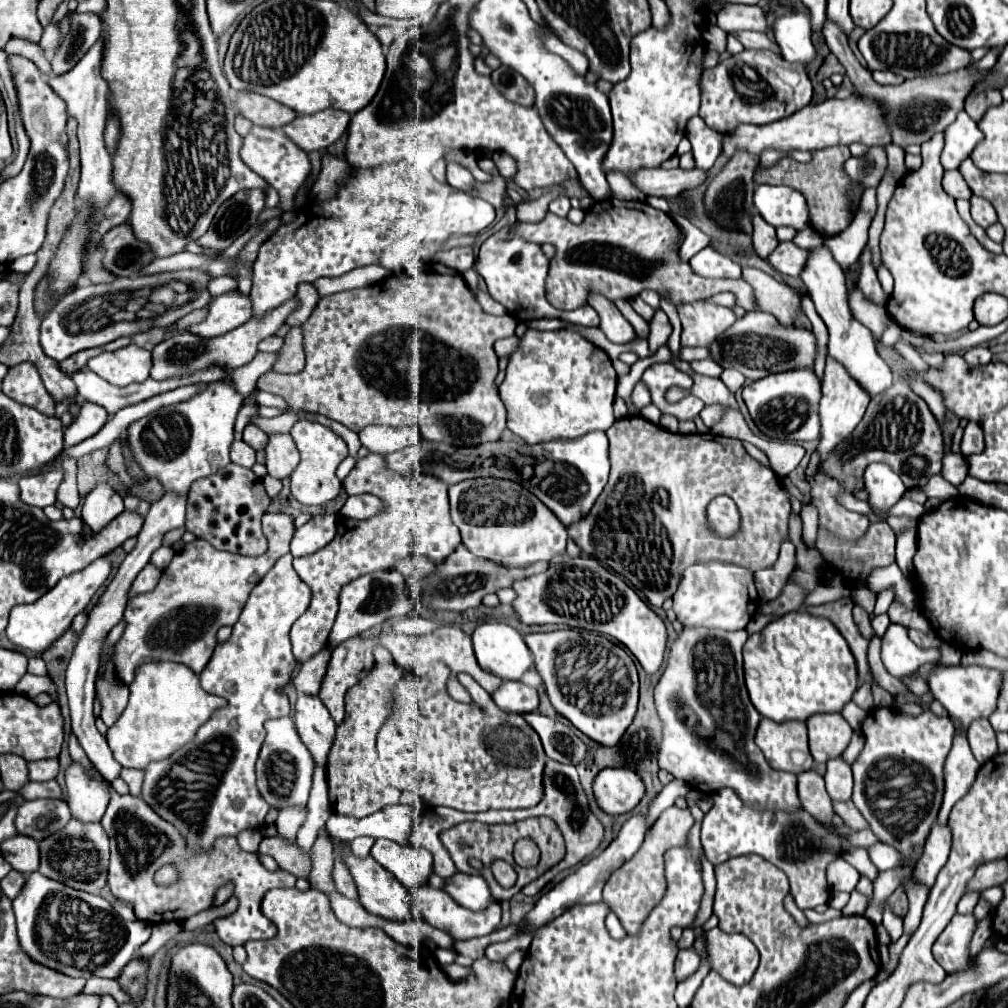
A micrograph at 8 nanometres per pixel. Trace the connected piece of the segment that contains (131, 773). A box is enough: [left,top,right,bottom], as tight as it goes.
[121,769,145,795]

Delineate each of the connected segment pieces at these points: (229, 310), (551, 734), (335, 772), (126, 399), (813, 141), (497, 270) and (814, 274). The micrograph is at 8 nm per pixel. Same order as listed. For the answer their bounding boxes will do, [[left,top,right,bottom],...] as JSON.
[[189,289,251,337],[523,711,587,765],[327,665,403,817],[71,367,227,415],[723,95,891,159],[475,235,599,326],[801,245,893,397]]

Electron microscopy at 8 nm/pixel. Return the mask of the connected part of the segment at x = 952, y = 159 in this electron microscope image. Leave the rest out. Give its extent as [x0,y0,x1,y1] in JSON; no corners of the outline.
[941,111,983,169]

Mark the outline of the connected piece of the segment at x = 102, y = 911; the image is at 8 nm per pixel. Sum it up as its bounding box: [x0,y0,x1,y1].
[13,871,151,979]

